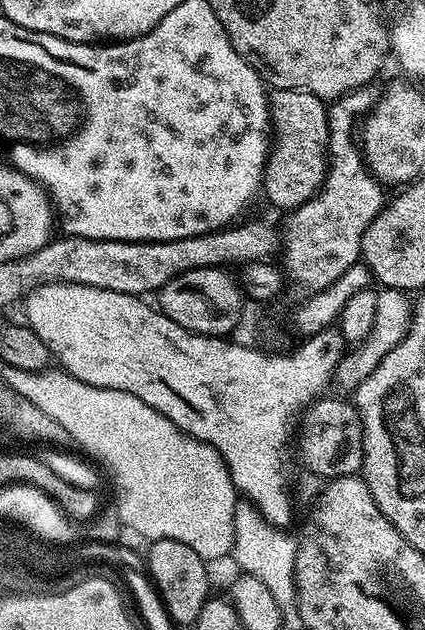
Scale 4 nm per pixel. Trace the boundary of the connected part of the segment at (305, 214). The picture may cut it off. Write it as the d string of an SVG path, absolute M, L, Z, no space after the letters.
M373 84L360 86L358 90L352 90L350 94L343 94L328 103L329 171L325 174L325 182L320 192L307 204L288 215L289 223L283 226L284 269L290 279L298 278L306 282L310 286L308 289L313 292L327 288L359 262L363 232L367 232L371 220L375 220L387 202L387 197L381 191L382 183L371 173L359 149L358 139L357 142L353 139L353 121L368 115L377 105L379 91L375 87Z

